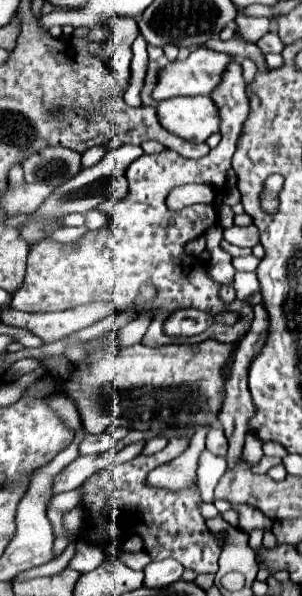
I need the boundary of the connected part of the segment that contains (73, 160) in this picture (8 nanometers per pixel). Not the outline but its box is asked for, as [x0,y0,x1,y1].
[24,145,82,183]

